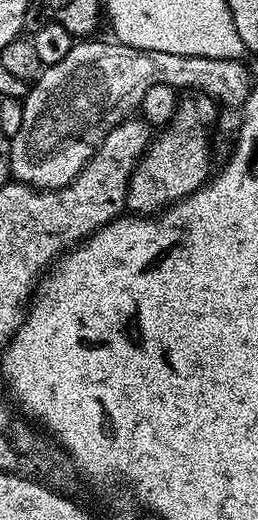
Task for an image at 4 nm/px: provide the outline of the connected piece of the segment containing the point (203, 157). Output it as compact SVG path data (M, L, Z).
M207 98L192 99L196 100L181 99L179 101L176 113L172 116L172 120L168 124L165 124L163 128L159 129L159 131L157 131L155 135L151 137L148 149L144 151L144 157L138 161L136 164L136 169L132 171L132 177L128 183L128 202L126 205L127 211L129 213L138 216L151 216L153 214L159 214L163 212L164 209L168 208L171 204L175 204L176 201L181 200L182 198L186 198L190 194L194 194L201 186L203 186L203 184L208 183L210 179L210 171L208 172L208 167L210 167L212 164L212 127L214 127L216 124L216 111L218 111L218 105L216 101L209 100Z

